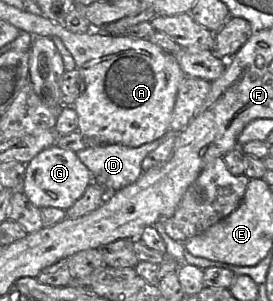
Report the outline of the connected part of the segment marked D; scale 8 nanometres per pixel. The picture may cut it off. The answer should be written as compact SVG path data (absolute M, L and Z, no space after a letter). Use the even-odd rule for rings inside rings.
M160 139L138 147L127 147L121 144L102 144L75 153L91 173L92 181L94 180L96 185L102 186L108 192L115 192L138 180L143 173L141 168L143 159L160 144Z

